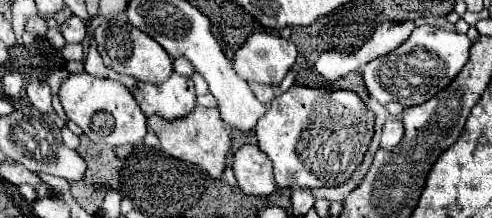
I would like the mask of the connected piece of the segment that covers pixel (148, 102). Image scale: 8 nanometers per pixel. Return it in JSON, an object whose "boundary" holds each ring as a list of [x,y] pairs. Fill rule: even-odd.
{"boundary":[[[172,72],[164,84],[146,84],[140,82],[140,88],[134,92],[134,98],[144,112],[144,116],[160,114],[162,118],[174,120],[182,118],[196,106],[194,82],[192,78]]]}

